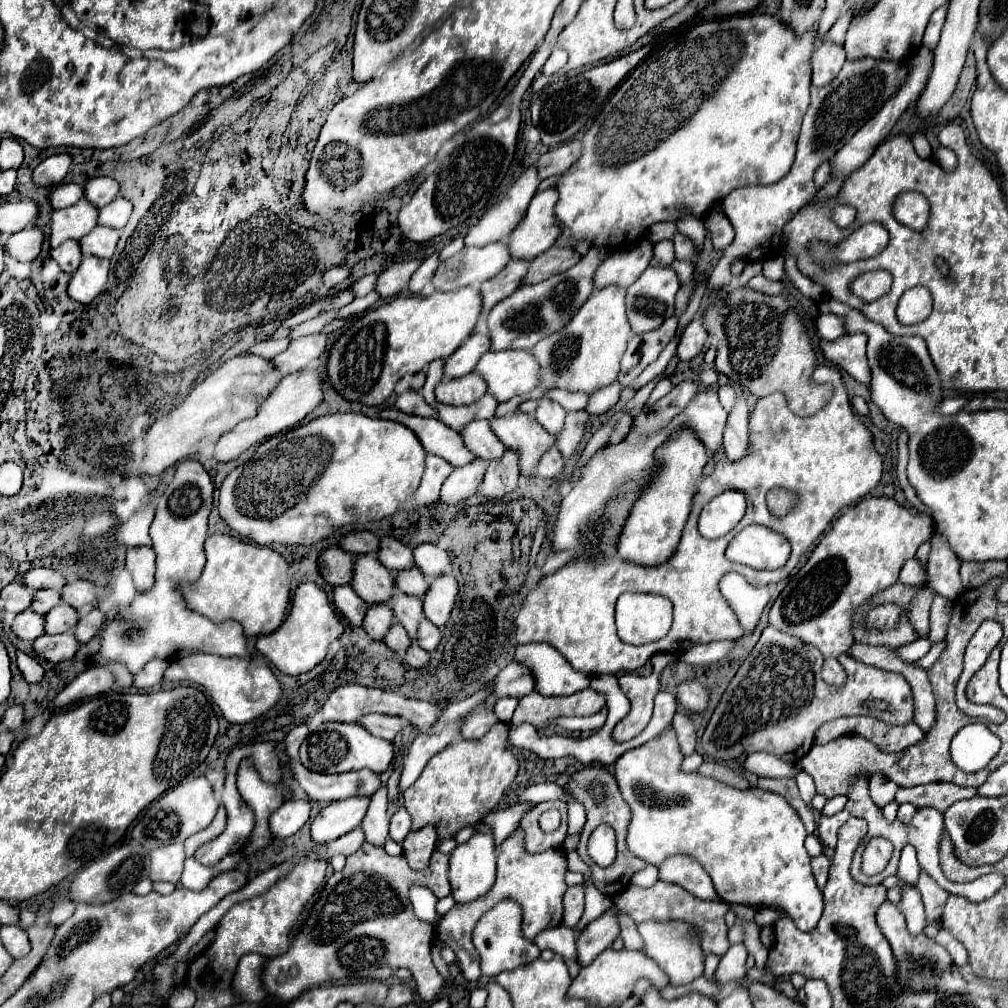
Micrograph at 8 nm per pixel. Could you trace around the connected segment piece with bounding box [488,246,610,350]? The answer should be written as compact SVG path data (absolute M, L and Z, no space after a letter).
M592 246L588 254L570 270L554 274L538 284L520 286L516 292L510 294L510 298L500 300L488 314L492 350L508 350L508 348L532 350L534 344L538 344L538 340L544 340L546 336L560 332L562 326L566 326L572 320L574 312L578 312L578 308L588 300L590 292L594 292L594 272L608 252L610 252L608 248Z

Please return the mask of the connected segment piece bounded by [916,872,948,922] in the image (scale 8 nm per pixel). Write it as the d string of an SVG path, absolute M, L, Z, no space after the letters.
M920 872L918 882L916 882L916 888L922 894L926 919L930 922L939 921L944 902L948 898L948 892L940 890L940 886L934 884L934 880L930 880L930 876L926 876L926 872Z

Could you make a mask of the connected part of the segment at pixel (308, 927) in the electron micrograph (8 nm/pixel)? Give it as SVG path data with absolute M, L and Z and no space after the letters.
M364 842L358 852L348 856L344 870L330 876L324 886L326 892L320 892L308 918L292 934L288 952L268 958L262 966L260 980L266 994L278 998L284 1006L312 986L342 978L386 980L400 966L406 966L414 976L420 998L431 1003L440 992L444 978L438 974L430 956L434 926L418 920L412 912L408 900L408 888L412 884L428 886L438 898L448 896L448 856L435 849L430 866L416 872L404 856L392 858L382 848Z

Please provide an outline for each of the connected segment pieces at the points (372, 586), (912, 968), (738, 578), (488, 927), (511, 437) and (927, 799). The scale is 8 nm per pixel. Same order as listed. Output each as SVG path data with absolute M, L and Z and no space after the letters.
M358 556L354 560L354 582L350 582L350 586L366 604L388 602L394 594L392 578L392 572L384 568L376 556Z
M884 902L878 912L876 912L876 924L878 928L882 930L882 934L888 938L892 950L894 950L894 956L896 956L896 964L898 964L898 970L900 974L904 976L898 976L906 986L910 988L936 988L936 990L944 990L944 992L966 992L966 982L962 980L960 972L954 968L952 964L952 976L936 976L936 944L932 942L932 938L920 934L920 936L910 936L906 932L906 922L904 922L904 916L902 912L898 910L896 904L892 902Z
M729 572L720 580L719 589L728 606L738 616L744 636L752 634L766 604L770 602L768 586L753 586L737 572Z
M502 900L490 912L486 912L480 918L480 922L476 924L476 928L474 928L474 946L478 950L480 968L482 968L482 974L484 976L494 978L500 972L514 970L518 966L530 964L532 960L536 960L540 956L540 950L536 948L536 944L522 938L520 920L522 920L520 906L514 904L512 900Z
M514 412L510 416L492 418L490 428L498 432L498 438L502 440L502 444L506 444L506 448L512 448L520 454L522 476L530 476L532 466L554 444L554 436L550 436L536 419L527 413Z
M934 782L934 784L914 786L914 788L900 788L896 800L910 802L916 808L934 808L938 812L944 812L954 802L964 800L966 794L970 798L976 796L976 788L962 788L950 782Z

